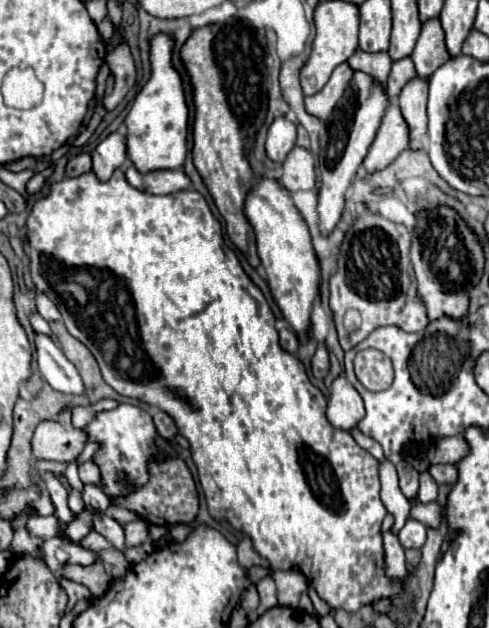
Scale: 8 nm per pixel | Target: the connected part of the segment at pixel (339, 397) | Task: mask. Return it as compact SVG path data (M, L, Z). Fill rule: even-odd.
M344 374L336 376L328 396L328 420L342 430L350 430L364 416L364 404L356 388Z

